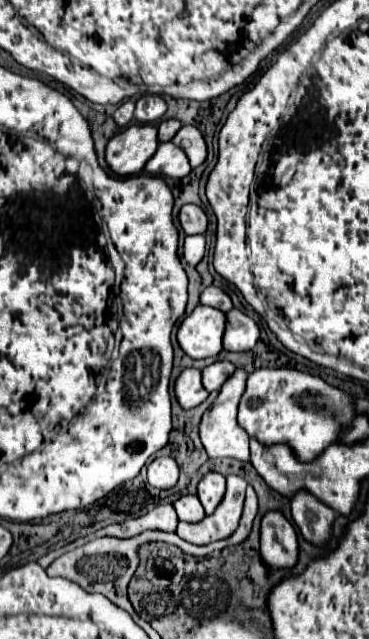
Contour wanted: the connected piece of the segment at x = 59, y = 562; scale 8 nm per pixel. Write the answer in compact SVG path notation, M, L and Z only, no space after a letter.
M252 486L246 488L246 500L244 500L244 512L242 512L242 518L240 518L240 524L236 528L234 534L230 534L228 538L224 540L218 540L218 542L212 542L208 546L196 546L196 544L190 544L190 542L184 542L182 538L176 536L176 532L162 532L162 530L146 530L138 536L132 536L132 538L96 538L72 552L66 552L62 554L60 558L56 558L48 568L48 576L62 576L66 580L72 580L76 582L80 588L84 588L86 592L98 592L98 594L104 594L110 602L114 602L116 606L124 608L126 612L134 612L130 600L128 600L128 594L126 594L126 586L130 582L130 578L134 576L134 570L138 568L138 556L136 556L136 550L140 544L146 544L146 542L168 542L168 544L174 544L178 548L182 548L186 554L192 554L192 556L206 556L210 554L212 550L220 550L220 548L226 548L226 546L234 546L234 544L240 544L248 534L250 534L250 528L252 528L252 522L254 522L254 516L258 512L258 500L256 500L256 492Z

